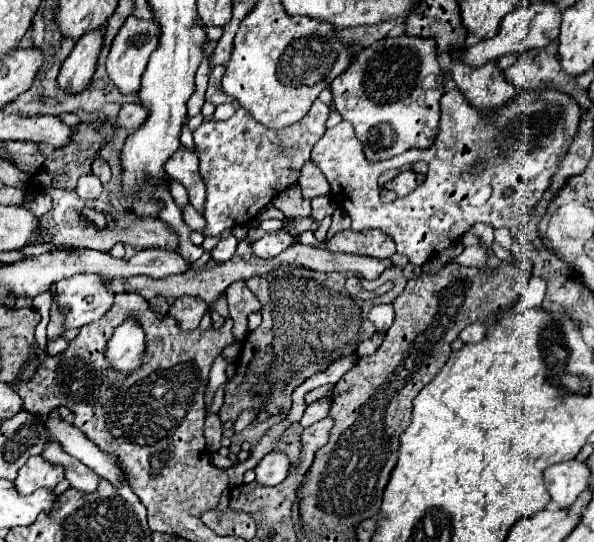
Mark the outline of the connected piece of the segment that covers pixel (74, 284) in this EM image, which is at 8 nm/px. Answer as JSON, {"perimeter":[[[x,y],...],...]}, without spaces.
{"perimeter":[[[78,273],[70,279],[58,281],[58,305],[70,307],[66,317],[66,329],[80,329],[100,319],[114,303],[114,291],[104,283],[108,277],[98,273]]]}

